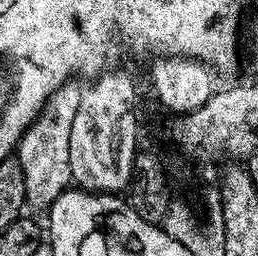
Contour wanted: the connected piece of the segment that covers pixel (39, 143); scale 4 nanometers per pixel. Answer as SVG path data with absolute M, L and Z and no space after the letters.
M54 94L24 131L18 145L18 159L24 175L24 198L29 205L47 209L72 184L70 174L70 126L74 122L76 100L67 100L63 94Z

